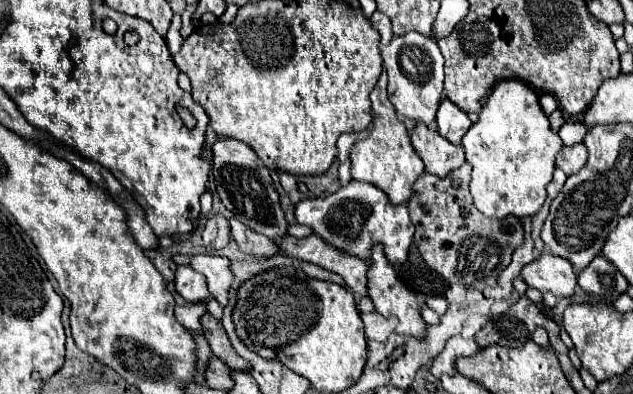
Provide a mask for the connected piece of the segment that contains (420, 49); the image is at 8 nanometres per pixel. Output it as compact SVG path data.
M407 32L393 36L393 40L381 48L383 66L389 76L387 92L399 116L413 118L415 122L433 124L435 112L441 102L443 92L443 54L439 52L435 38L425 38L419 32Z

